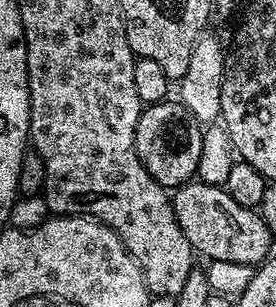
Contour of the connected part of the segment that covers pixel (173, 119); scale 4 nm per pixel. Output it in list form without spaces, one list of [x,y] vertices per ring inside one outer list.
[[[180,102],[145,105],[136,122],[134,149],[154,181],[164,189],[177,190],[198,175],[203,129]]]

